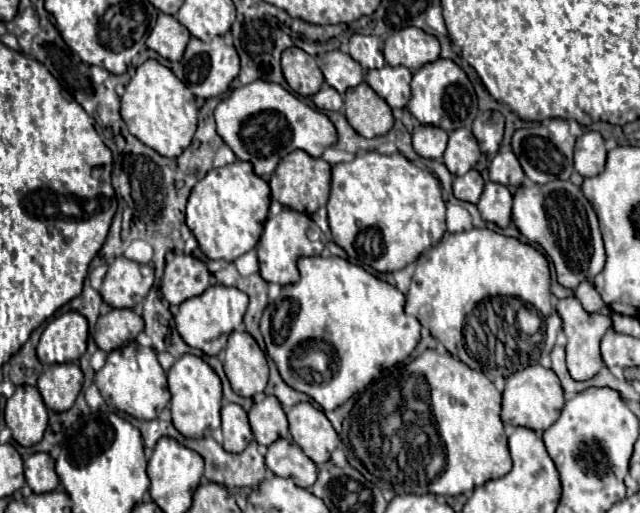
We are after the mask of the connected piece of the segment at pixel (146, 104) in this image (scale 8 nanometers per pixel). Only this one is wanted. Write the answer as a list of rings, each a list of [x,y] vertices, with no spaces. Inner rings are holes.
[[[155,59],[137,67],[137,73],[125,87],[121,97],[121,117],[129,131],[147,147],[155,149],[163,157],[179,157],[193,141],[197,129],[197,107],[193,93]]]

